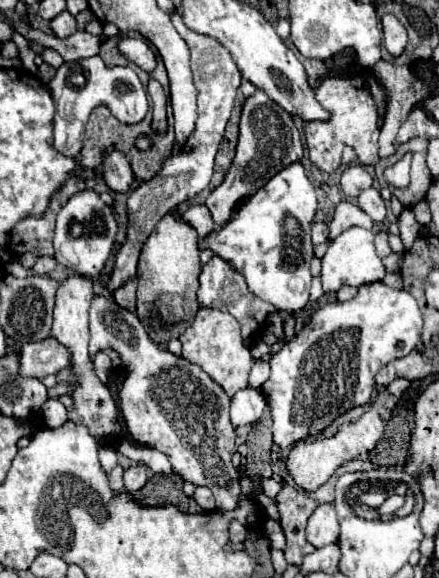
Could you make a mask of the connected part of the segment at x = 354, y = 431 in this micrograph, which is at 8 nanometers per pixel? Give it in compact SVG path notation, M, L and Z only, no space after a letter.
M394 379L386 389L378 391L378 397L376 401L370 405L370 409L366 411L366 415L362 415L362 419L354 421L354 423L344 423L334 437L308 437L304 441L298 441L290 455L288 455L288 471L292 473L294 481L304 487L306 491L314 491L318 489L320 485L324 485L330 475L344 463L360 457L360 455L366 455L368 451L372 451L376 447L376 443L380 441L382 433L384 433L384 427L386 427L386 421L390 419L390 413L394 409L394 405L400 401L402 393L408 389L410 381L406 379Z

